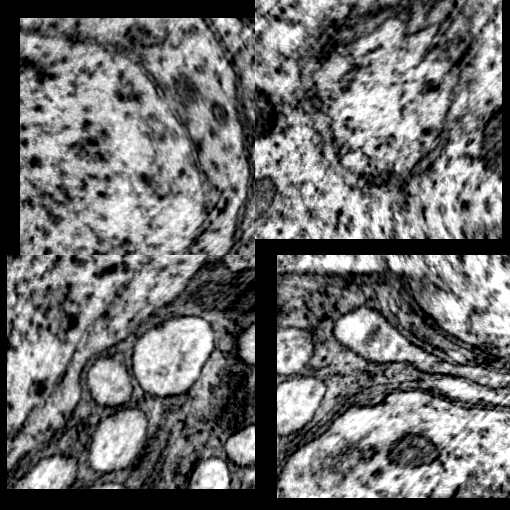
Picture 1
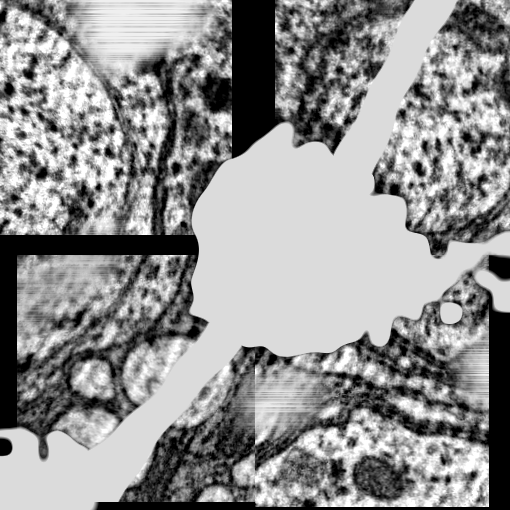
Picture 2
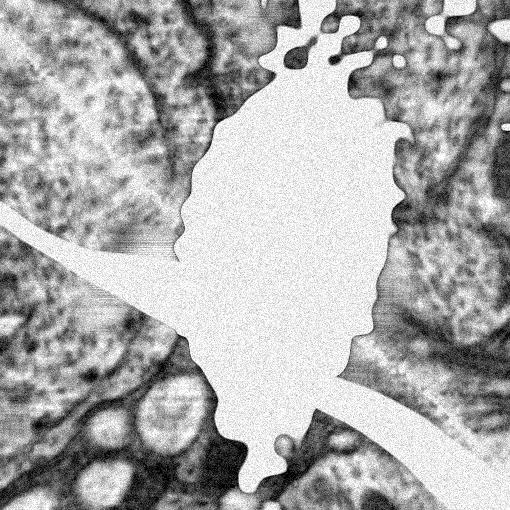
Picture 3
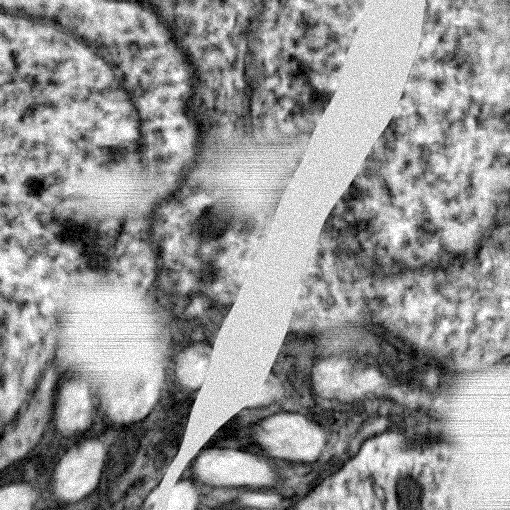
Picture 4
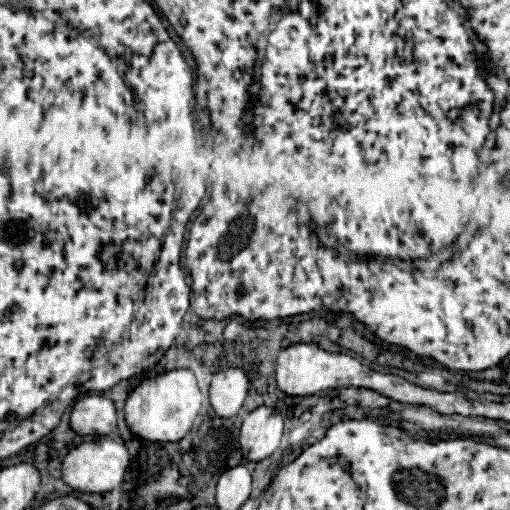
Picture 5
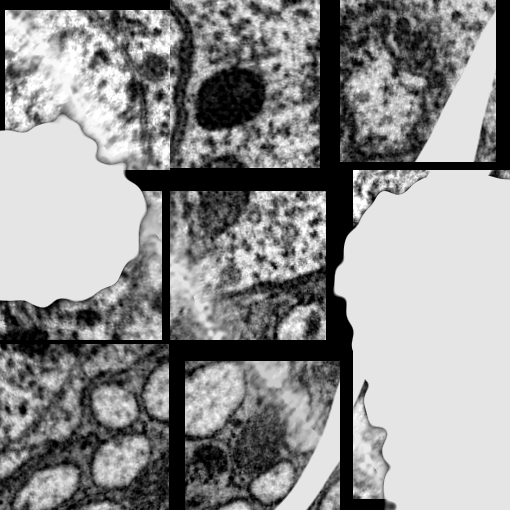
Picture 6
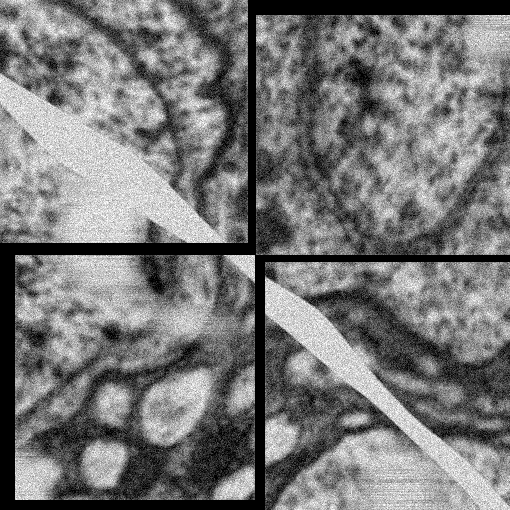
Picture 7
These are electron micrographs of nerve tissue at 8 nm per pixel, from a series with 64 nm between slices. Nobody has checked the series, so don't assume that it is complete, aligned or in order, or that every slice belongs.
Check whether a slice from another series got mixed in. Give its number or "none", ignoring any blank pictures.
none

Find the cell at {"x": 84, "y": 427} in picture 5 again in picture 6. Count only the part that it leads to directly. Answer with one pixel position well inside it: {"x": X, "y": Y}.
{"x": 115, "y": 407}

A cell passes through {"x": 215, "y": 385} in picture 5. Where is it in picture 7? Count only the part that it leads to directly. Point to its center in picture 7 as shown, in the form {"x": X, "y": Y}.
{"x": 249, "y": 386}

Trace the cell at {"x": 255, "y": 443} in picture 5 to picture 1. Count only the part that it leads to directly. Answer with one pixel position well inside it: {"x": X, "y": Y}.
{"x": 296, "y": 403}

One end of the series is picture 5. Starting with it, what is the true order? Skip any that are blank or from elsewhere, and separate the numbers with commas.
5, 4, 7, 3, 2, 1, 6

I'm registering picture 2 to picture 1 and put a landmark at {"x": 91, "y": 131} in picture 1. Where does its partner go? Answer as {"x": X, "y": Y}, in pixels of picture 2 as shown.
{"x": 30, "y": 95}

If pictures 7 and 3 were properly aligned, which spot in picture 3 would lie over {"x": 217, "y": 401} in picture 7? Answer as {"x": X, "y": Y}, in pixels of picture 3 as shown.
{"x": 210, "y": 405}

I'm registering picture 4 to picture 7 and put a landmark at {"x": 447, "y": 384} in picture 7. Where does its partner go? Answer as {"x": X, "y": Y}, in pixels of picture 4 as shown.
{"x": 442, "y": 389}

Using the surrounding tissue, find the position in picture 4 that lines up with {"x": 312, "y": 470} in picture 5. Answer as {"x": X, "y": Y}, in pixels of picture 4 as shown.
{"x": 351, "y": 485}

